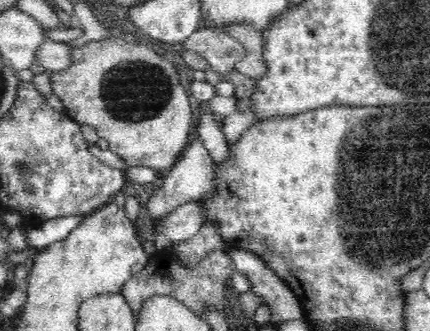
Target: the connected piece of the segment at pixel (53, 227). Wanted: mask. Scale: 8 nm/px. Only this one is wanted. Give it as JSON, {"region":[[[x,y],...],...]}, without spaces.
{"region":[[[77,213],[76,215],[57,217],[56,219],[41,222],[41,224],[23,224],[23,227],[28,231],[28,245],[37,252],[48,247],[49,244],[58,240],[65,240],[69,233],[81,224],[81,220],[89,216],[89,213]]]}

